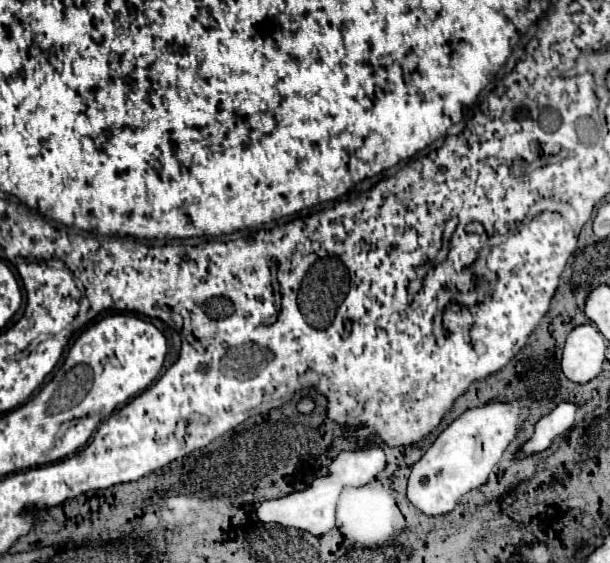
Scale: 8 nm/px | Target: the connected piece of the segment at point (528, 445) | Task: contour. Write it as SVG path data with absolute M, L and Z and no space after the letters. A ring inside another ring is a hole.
M561 402L553 412L545 414L537 420L533 436L517 448L517 454L533 456L551 448L559 436L565 436L575 428L575 416L581 406L585 406L585 402Z

